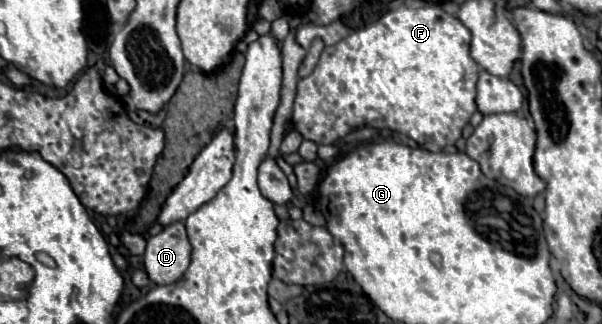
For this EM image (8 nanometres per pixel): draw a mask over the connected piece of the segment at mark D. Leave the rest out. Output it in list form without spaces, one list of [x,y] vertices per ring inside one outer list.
[[[182,222],[166,226],[160,234],[148,240],[144,252],[144,268],[150,280],[158,286],[174,284],[182,278],[190,264],[192,246]]]

